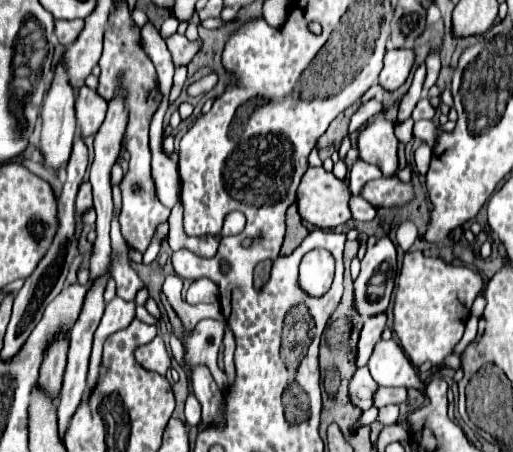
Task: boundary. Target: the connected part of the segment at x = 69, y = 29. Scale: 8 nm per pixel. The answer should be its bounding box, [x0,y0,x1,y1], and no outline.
[54,20,84,46]

